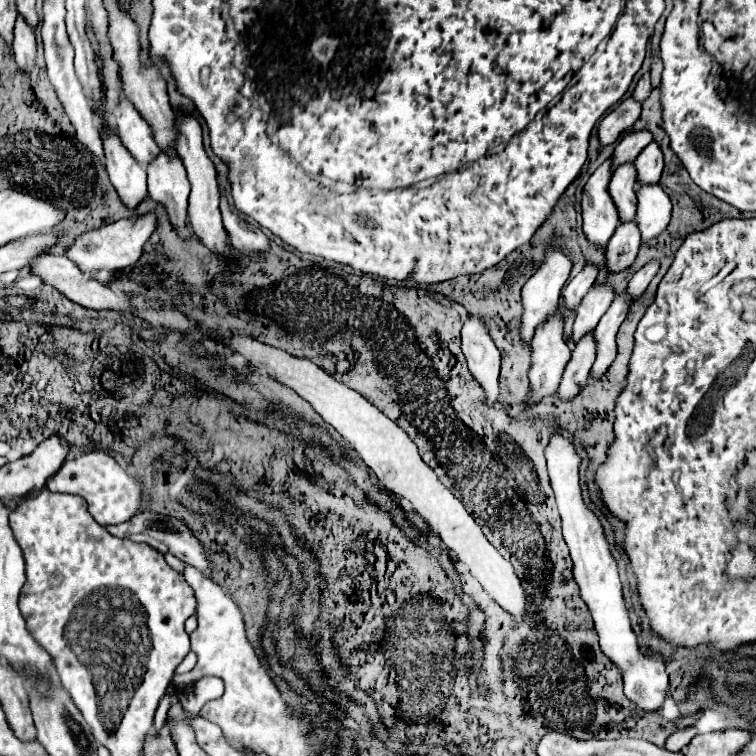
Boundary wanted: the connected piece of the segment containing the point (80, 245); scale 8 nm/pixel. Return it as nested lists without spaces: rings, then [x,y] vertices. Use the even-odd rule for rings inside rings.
[[[146,212],[146,214],[136,216],[136,218],[118,220],[118,222],[112,222],[108,226],[102,226],[98,230],[92,230],[92,232],[80,236],[70,246],[70,250],[66,252],[66,256],[72,258],[72,262],[76,262],[78,268],[84,274],[94,272],[94,270],[116,272],[116,270],[122,270],[122,268],[132,266],[132,264],[138,262],[138,258],[142,256],[144,244],[150,240],[150,236],[152,236],[152,232],[156,228],[158,228],[158,216],[156,216],[156,212]]]

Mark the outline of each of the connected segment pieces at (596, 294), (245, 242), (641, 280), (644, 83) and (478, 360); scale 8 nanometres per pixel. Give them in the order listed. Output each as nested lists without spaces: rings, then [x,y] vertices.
[[[592,284],[588,294],[582,298],[578,310],[576,310],[576,322],[574,322],[574,340],[580,340],[586,332],[594,330],[602,314],[608,310],[610,302],[614,298],[614,288],[608,284]]]
[[[224,192],[220,196],[220,210],[222,210],[224,230],[228,232],[228,238],[236,250],[244,254],[252,254],[252,252],[262,252],[268,248],[268,238],[254,224],[242,220],[238,214],[232,212]]]
[[[650,260],[648,264],[644,264],[644,266],[632,276],[632,280],[628,282],[628,292],[630,292],[634,298],[640,296],[640,294],[646,290],[646,286],[650,284],[650,280],[656,276],[658,268],[660,268],[660,260]]]
[[[646,72],[644,76],[642,76],[642,80],[638,80],[638,84],[636,84],[636,88],[634,88],[634,98],[636,100],[640,100],[640,102],[644,102],[648,96],[650,96],[650,92],[652,92],[652,84],[650,84],[650,72]]]
[[[468,318],[464,322],[462,352],[468,360],[468,370],[482,384],[488,404],[492,404],[498,396],[500,350],[496,348],[484,318]]]

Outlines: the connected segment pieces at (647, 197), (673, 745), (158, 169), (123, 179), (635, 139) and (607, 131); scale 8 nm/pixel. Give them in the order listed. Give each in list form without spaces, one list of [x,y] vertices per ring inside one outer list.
[[[642,184],[638,188],[636,222],[642,232],[642,242],[658,236],[670,222],[672,202],[660,184]]]
[[[694,726],[676,730],[672,736],[668,736],[668,740],[666,740],[666,750],[670,750],[670,752],[680,752],[696,734],[698,734],[698,732],[696,732]]]
[[[172,148],[160,150],[160,154],[148,164],[148,196],[166,206],[170,222],[178,228],[178,232],[188,238],[188,192],[190,182],[186,178],[186,170],[182,160]]]
[[[102,106],[96,108],[96,114],[100,116],[98,130],[104,142],[106,170],[110,174],[110,182],[124,200],[124,204],[136,208],[146,196],[146,170],[134,160],[134,156],[122,144],[116,126],[102,116]]]
[[[630,130],[622,140],[620,144],[616,146],[614,150],[614,168],[618,168],[620,164],[624,162],[632,162],[636,160],[636,156],[642,152],[642,148],[646,144],[652,142],[652,132],[648,130],[640,130],[640,132],[634,132]]]
[[[626,98],[622,100],[602,122],[600,122],[600,128],[598,128],[598,136],[600,136],[600,142],[602,146],[606,144],[612,144],[614,140],[618,140],[624,132],[628,132],[634,124],[634,120],[640,116],[640,110],[642,110],[642,104]]]

